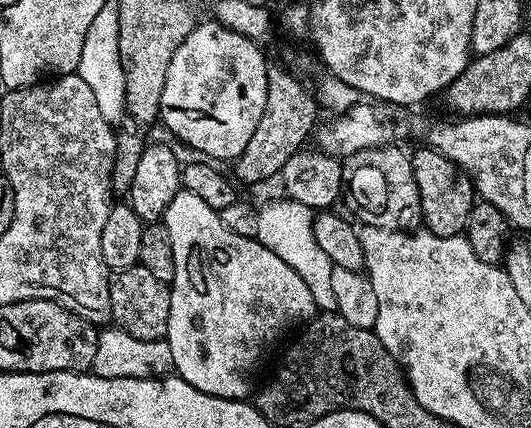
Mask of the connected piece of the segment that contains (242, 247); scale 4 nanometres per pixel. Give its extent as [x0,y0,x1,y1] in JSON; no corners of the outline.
[163,189,319,400]

